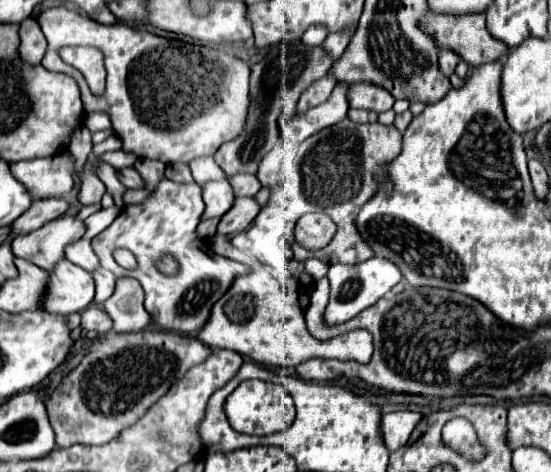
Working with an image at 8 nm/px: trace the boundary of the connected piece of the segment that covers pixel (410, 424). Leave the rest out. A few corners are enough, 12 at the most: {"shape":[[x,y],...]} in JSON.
{"shape":[[394,411],[382,423],[386,447],[400,449],[414,425],[416,411]]}

